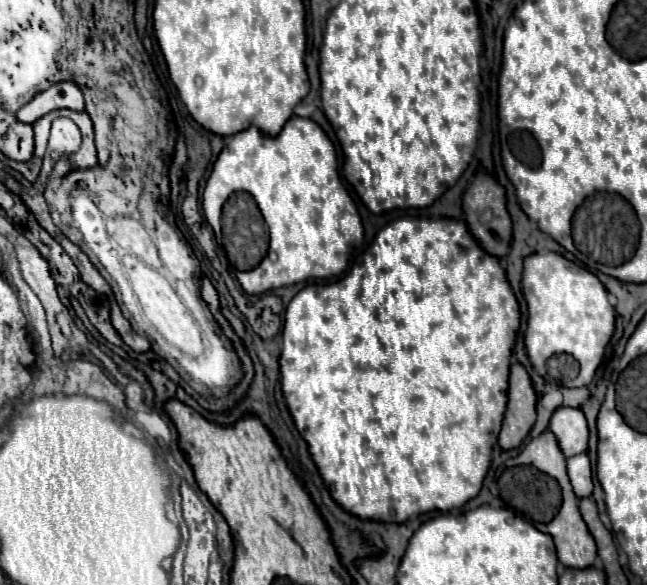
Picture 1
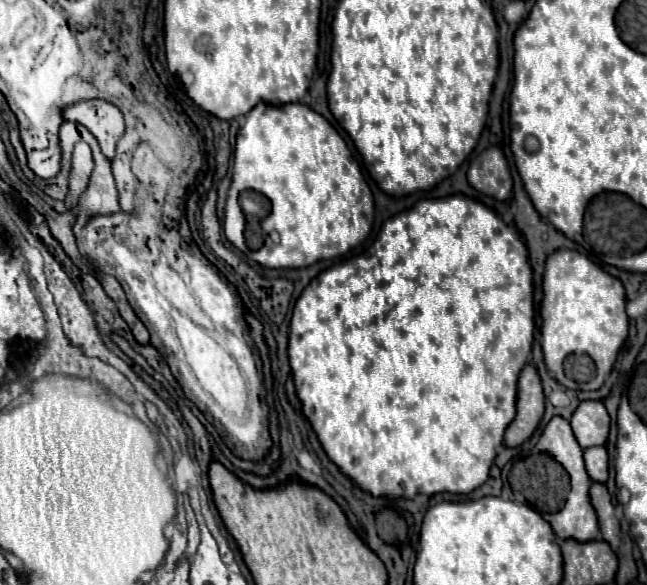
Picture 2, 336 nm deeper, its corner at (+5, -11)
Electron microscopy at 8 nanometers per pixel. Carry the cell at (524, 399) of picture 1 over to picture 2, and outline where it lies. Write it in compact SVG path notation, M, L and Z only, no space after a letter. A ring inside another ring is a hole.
M525 365L519 375L519 395L517 395L517 415L505 431L505 445L517 447L527 441L537 429L545 411L545 397L541 379L533 365Z

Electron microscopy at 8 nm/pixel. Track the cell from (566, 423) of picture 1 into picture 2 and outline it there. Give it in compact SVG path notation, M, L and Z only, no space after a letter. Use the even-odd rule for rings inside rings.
M583 401L571 417L573 433L583 449L605 445L609 437L609 413L603 401Z

